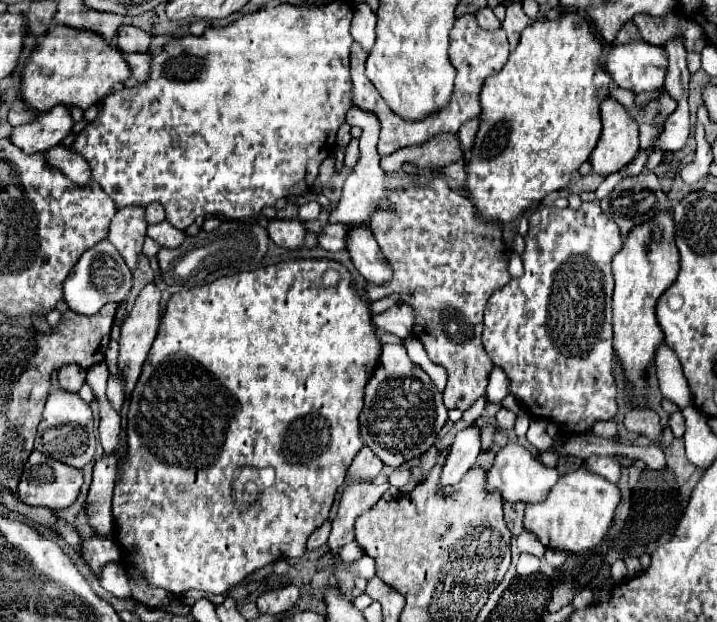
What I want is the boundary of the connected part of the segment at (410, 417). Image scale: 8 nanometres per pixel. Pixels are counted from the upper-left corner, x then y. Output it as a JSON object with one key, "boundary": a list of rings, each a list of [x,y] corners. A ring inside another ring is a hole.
{"boundary":[[[383,344],[377,368],[365,386],[363,400],[365,404],[359,414],[359,424],[365,446],[391,468],[399,468],[427,452],[447,422],[443,396],[437,392],[427,372],[409,360],[403,344]]]}

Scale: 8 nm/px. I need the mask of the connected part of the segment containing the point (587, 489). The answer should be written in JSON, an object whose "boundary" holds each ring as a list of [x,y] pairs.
{"boundary":[[[581,466],[561,476],[561,480],[549,490],[543,502],[527,504],[523,526],[525,530],[533,532],[545,548],[565,552],[585,552],[597,546],[607,534],[619,500],[621,494],[613,482]]]}

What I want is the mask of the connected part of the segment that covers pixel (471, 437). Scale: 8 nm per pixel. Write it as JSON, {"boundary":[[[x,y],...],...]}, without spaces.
{"boundary":[[[469,426],[467,430],[461,430],[455,436],[455,442],[449,448],[449,454],[445,458],[445,466],[439,478],[441,486],[457,484],[465,476],[465,472],[473,468],[479,452],[481,452],[479,426]]]}

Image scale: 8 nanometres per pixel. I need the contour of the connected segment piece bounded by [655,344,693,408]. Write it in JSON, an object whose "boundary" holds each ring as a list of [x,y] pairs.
{"boundary":[[[661,344],[655,352],[655,372],[659,380],[659,388],[663,396],[671,402],[675,402],[679,408],[691,406],[691,396],[689,396],[689,386],[685,384],[685,376],[681,372],[681,364],[665,344]]]}

